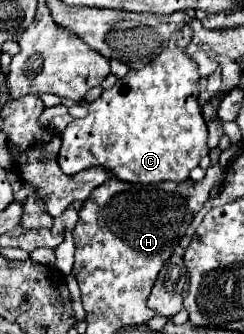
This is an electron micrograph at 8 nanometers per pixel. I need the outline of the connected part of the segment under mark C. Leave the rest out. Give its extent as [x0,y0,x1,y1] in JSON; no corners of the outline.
[59,27,209,183]

